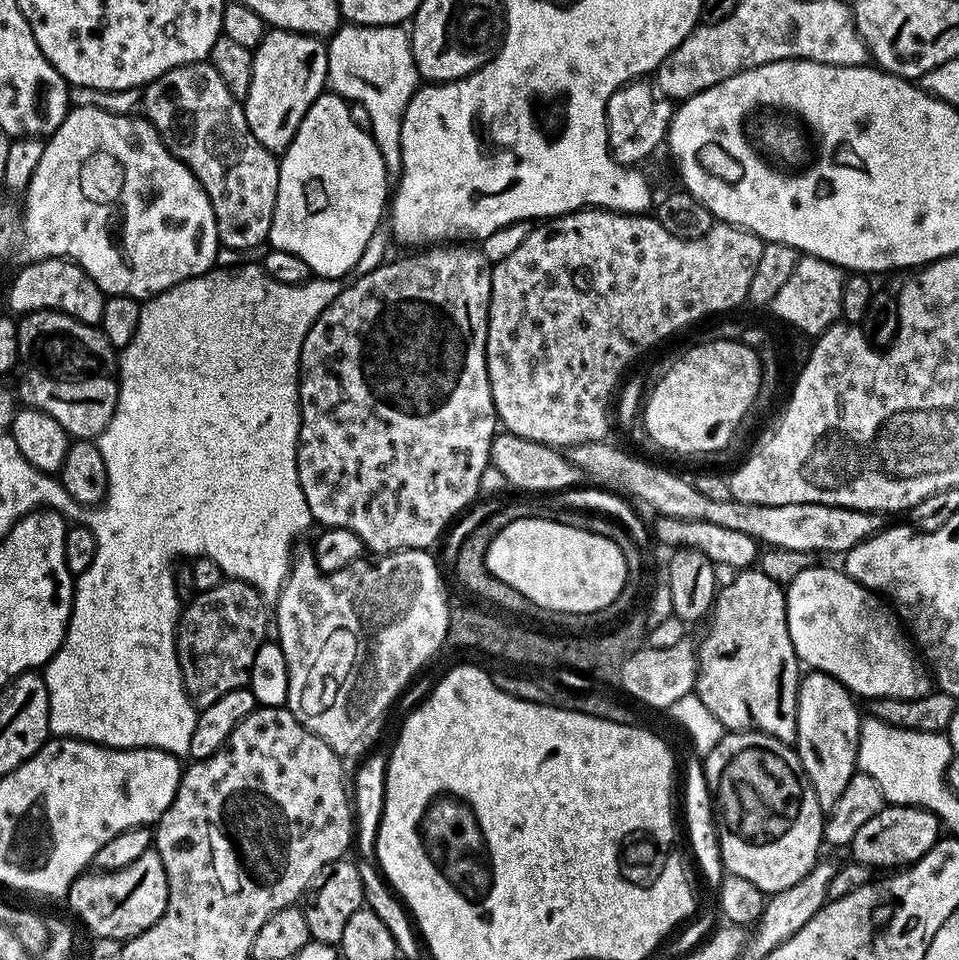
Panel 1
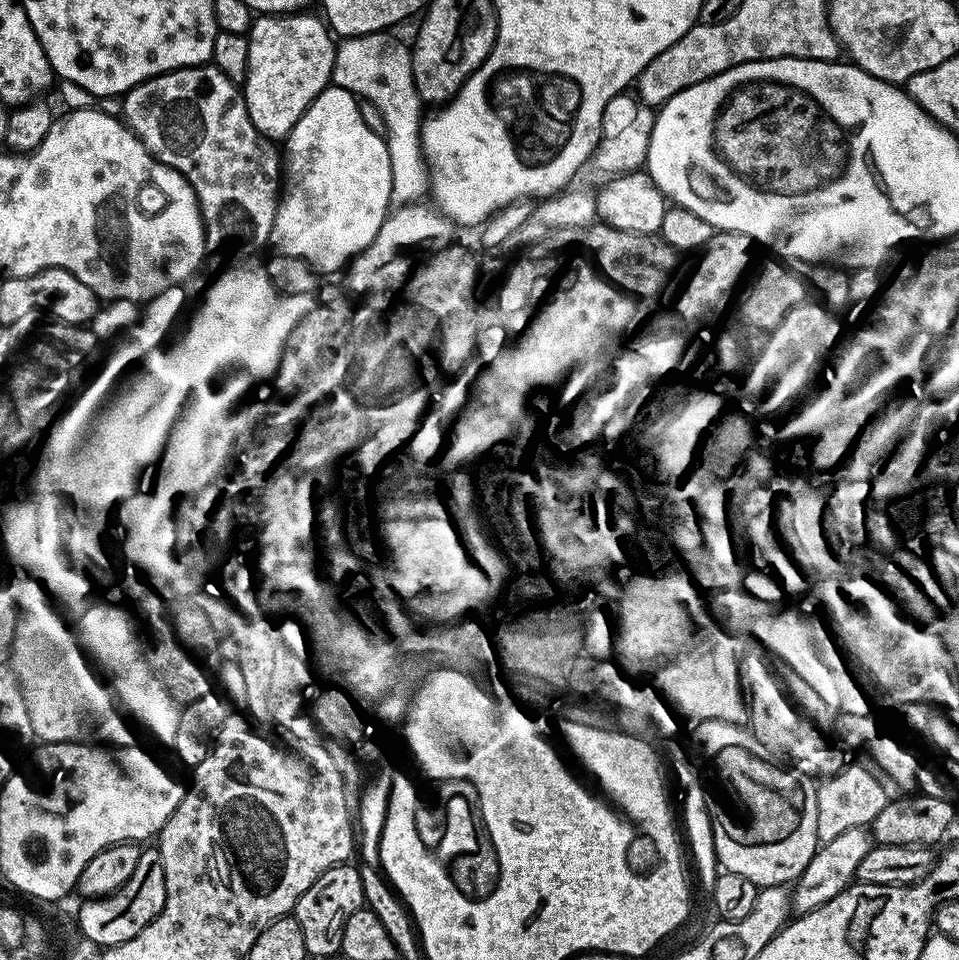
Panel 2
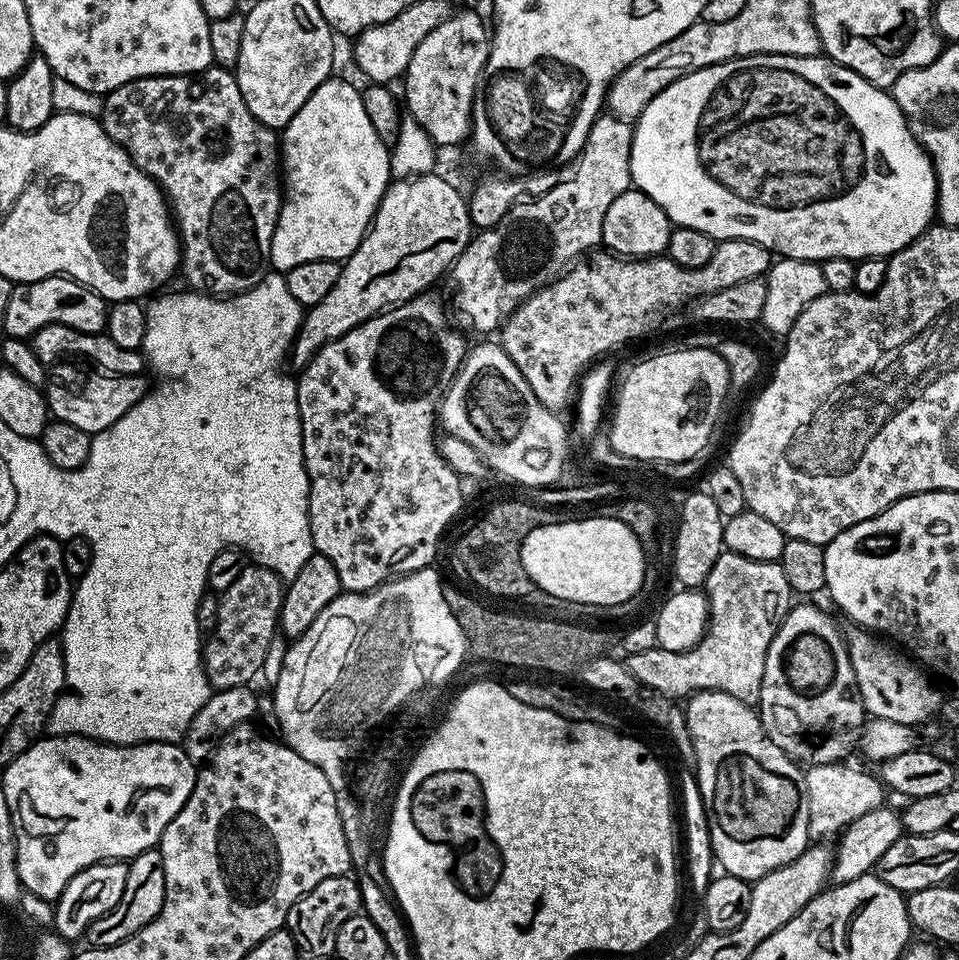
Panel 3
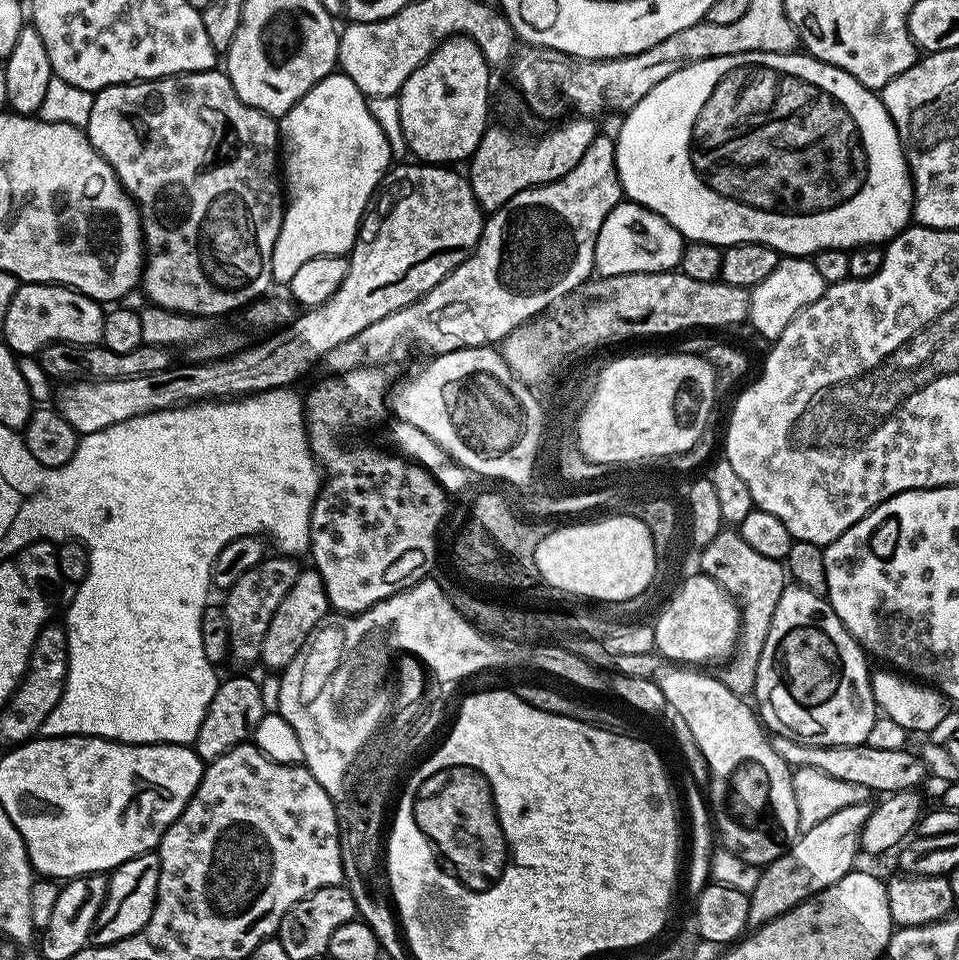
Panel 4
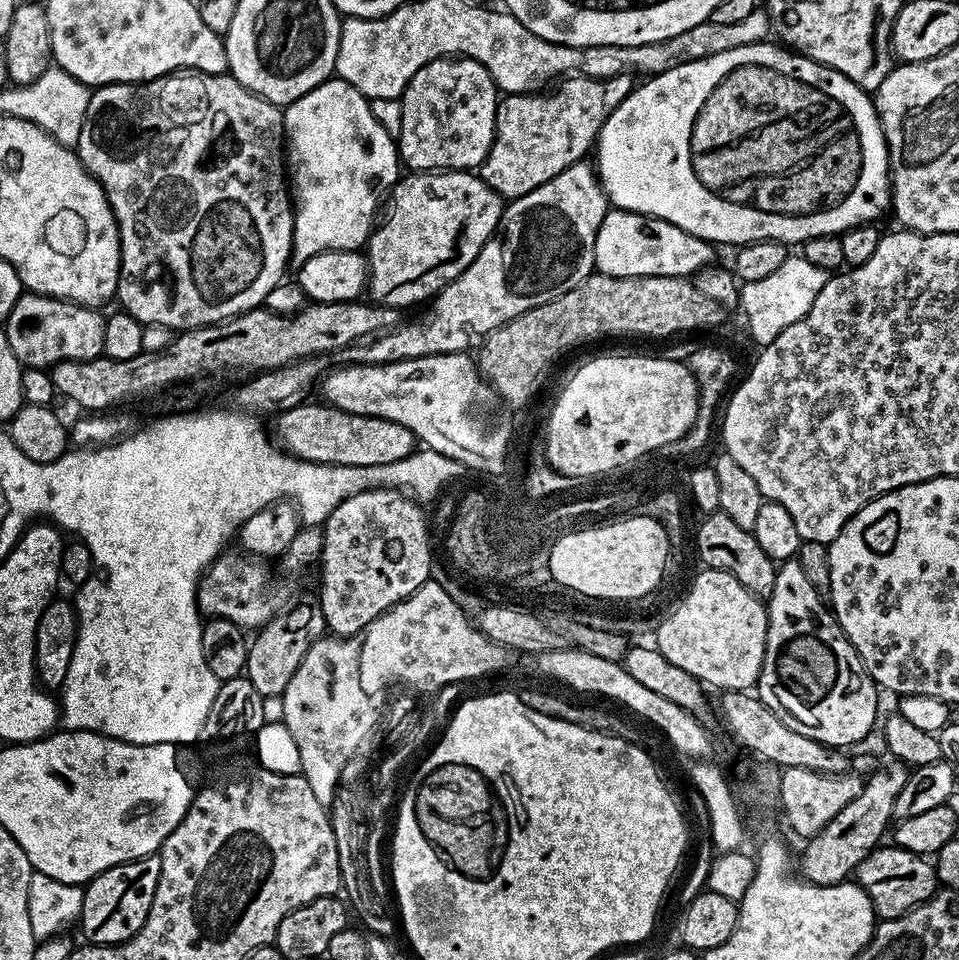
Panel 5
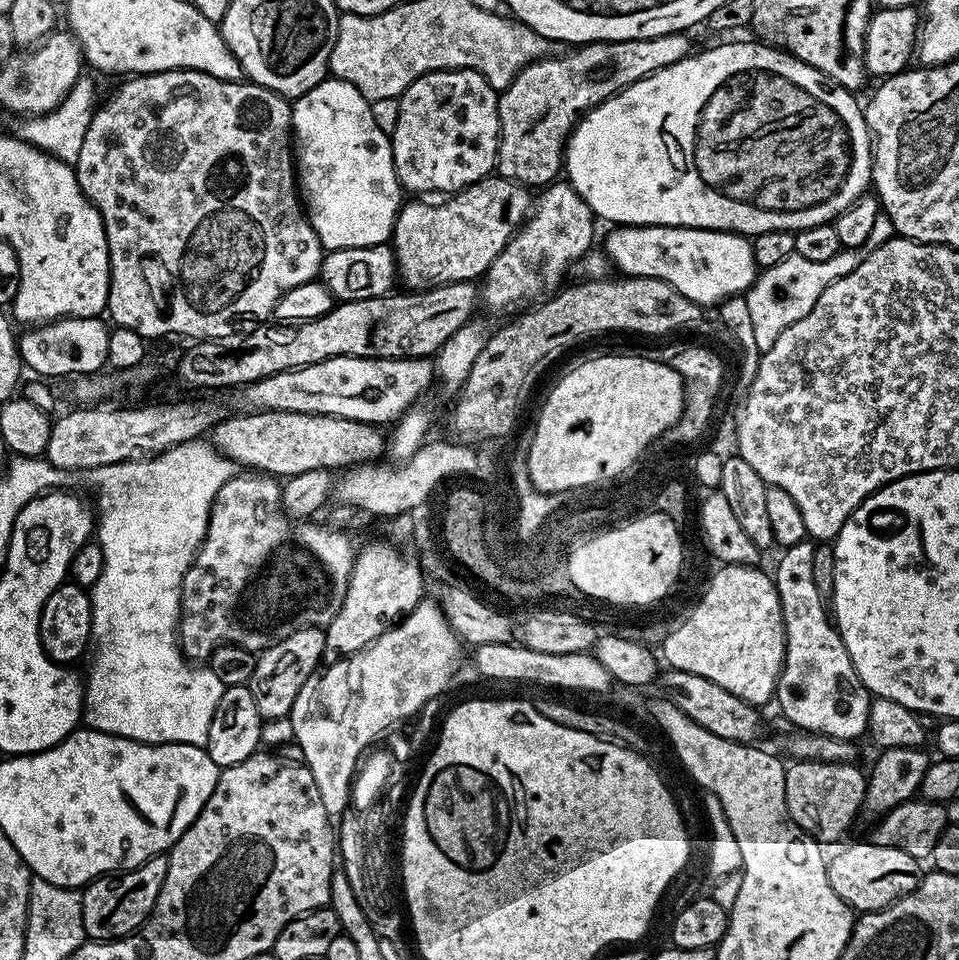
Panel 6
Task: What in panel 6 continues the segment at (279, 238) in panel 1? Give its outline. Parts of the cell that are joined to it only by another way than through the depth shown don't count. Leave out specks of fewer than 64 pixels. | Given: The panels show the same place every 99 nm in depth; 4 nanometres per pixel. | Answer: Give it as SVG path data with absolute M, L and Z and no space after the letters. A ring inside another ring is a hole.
M326 78L292 104L294 164L298 169L298 188L308 221L326 250L333 248L373 248L392 235L396 215L402 207L402 189L396 179L389 133L378 130L370 101L344 80Z

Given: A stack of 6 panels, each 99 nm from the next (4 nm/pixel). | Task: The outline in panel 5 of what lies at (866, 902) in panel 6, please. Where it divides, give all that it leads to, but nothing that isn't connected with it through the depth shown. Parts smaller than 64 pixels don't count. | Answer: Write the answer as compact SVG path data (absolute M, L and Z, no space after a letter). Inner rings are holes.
M895 846L884 847L877 847L876 851L870 852L867 858L860 863L858 883L863 888L864 893L870 898L877 917L880 920L893 920L899 916L905 916L911 908L917 908L920 904L926 903L937 892L938 881L936 879L935 867L925 857L907 852L904 848Z

